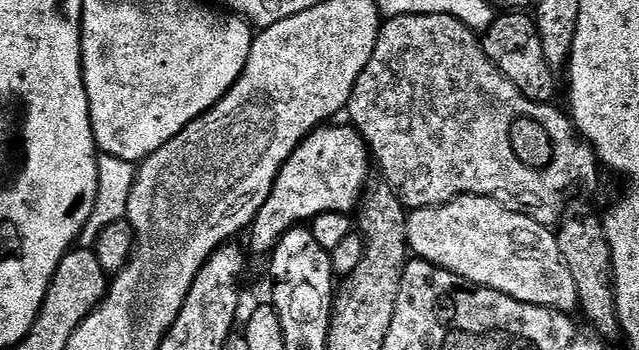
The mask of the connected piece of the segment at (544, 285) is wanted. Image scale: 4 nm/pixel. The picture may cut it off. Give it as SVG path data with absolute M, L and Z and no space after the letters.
M457 196L439 208L413 209L406 222L406 242L417 259L448 270L479 288L491 288L525 304L551 308L553 312L574 314L579 311L576 282L560 254L557 235L547 225L508 210L487 196Z

